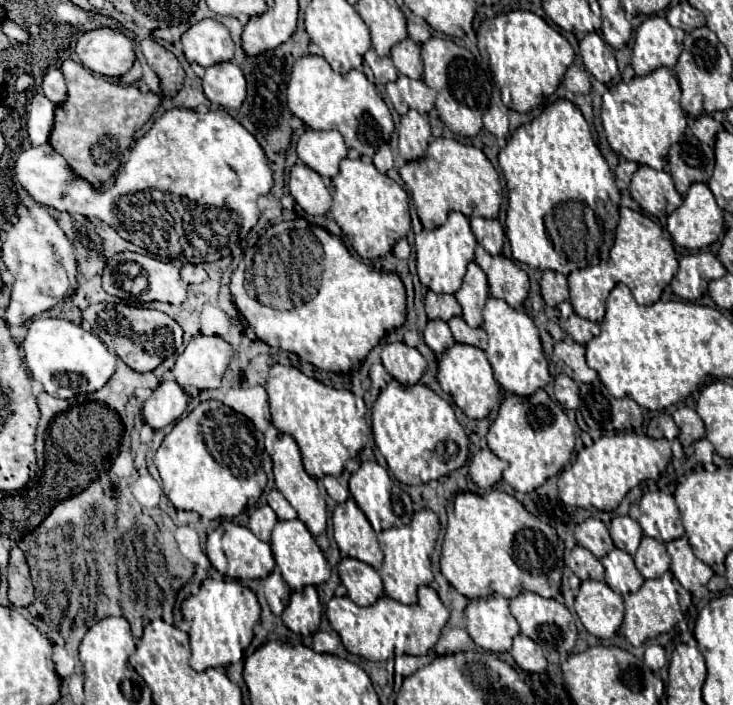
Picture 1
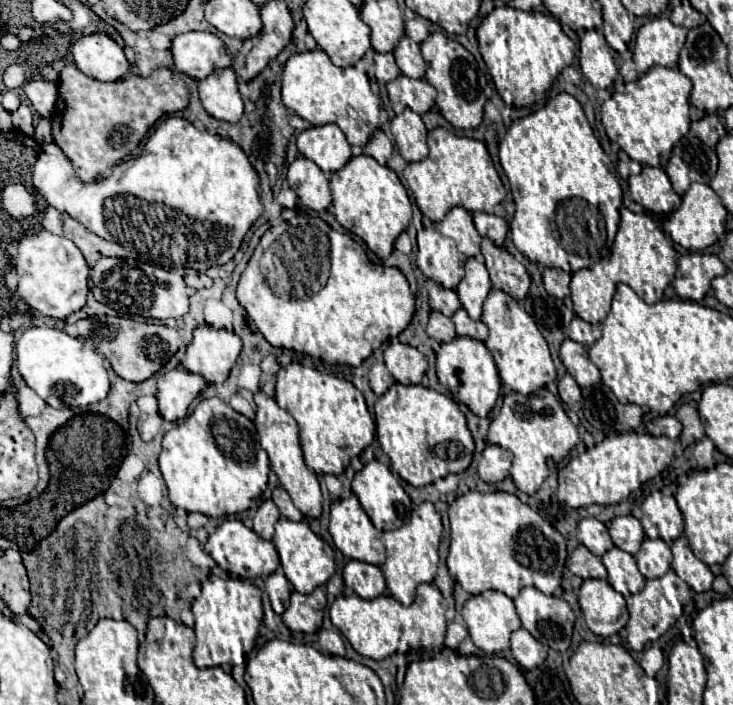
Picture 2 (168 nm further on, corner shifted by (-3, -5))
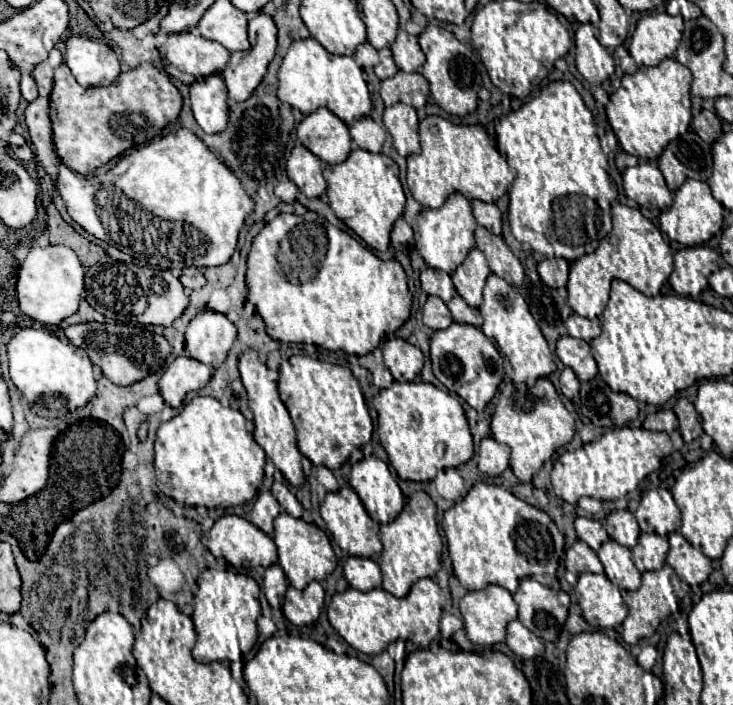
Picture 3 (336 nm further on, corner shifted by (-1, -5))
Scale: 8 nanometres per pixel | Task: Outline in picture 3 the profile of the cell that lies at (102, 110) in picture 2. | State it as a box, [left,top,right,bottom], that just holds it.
[50,63,182,175]

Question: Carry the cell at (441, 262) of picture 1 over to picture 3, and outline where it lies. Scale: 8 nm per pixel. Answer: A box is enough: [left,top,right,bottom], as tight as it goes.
[416,193,476,273]

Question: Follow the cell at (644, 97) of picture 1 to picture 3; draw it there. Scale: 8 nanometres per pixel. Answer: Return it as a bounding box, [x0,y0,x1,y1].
[606,59,692,159]

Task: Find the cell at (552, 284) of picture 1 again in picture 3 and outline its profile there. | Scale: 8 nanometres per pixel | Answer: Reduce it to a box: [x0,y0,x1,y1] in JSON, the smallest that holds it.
[538,258,568,287]

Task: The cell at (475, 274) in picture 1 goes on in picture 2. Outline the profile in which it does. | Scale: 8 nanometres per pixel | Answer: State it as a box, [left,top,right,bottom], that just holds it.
[456,257,492,321]

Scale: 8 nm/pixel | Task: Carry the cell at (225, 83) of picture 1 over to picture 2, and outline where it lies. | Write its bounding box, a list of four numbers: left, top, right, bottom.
[198,69,244,123]

